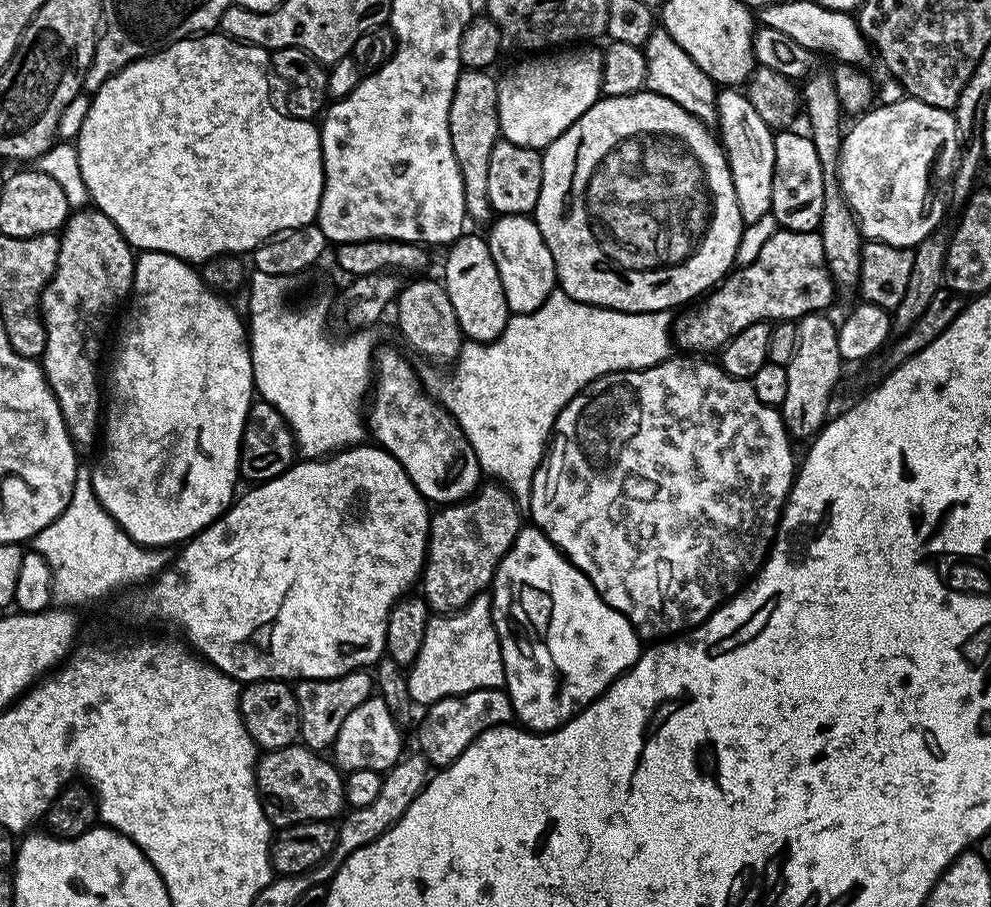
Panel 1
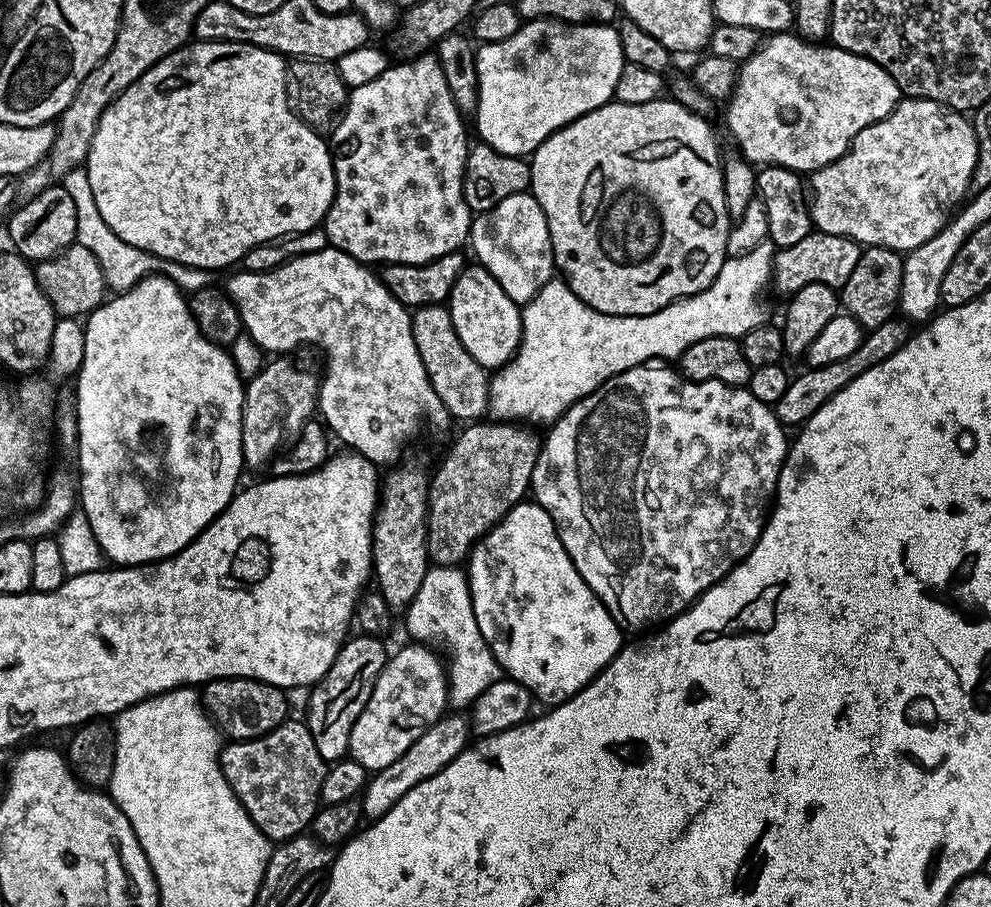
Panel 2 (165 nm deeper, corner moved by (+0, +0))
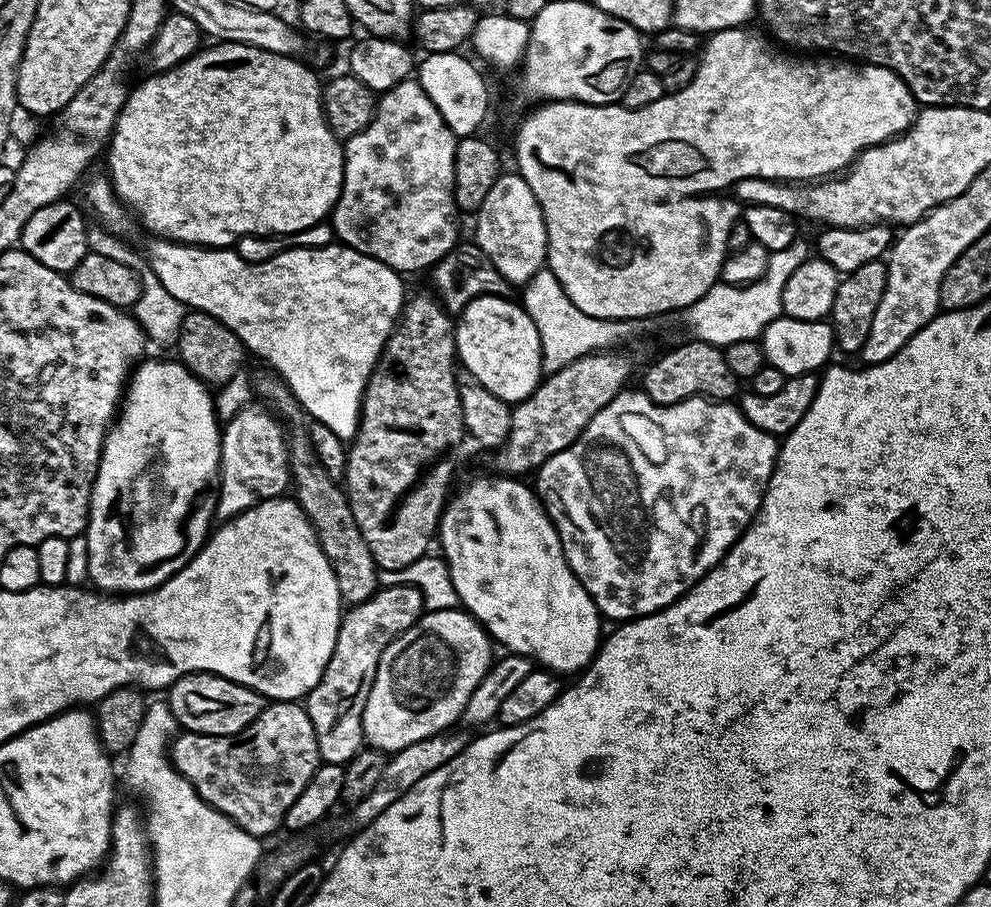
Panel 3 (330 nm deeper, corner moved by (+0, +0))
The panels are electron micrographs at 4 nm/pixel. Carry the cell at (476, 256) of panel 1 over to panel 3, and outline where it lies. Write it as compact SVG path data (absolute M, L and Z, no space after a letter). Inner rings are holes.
M479 296L459 313L456 330L456 354L471 379L490 394L498 394L510 406L526 399L540 385L544 355L540 335L527 312L512 298Z

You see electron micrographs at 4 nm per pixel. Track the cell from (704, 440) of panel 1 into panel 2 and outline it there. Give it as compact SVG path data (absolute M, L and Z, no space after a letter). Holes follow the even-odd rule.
M641 366L639 368L631 368L622 374L618 374L614 378L610 378L606 382L602 382L602 386L598 386L591 394L571 404L571 406L556 419L551 427L547 429L547 432L548 437L546 435L543 437L540 456L537 459L537 464L534 466L530 487L531 495L536 495L533 496L535 503L541 504L546 510L546 514L550 514L550 518L556 523L558 538L562 542L566 554L574 562L574 566L578 570L580 577L588 583L590 590L594 590L594 594L604 603L608 613L613 616L617 622L624 626L629 624L632 628L644 628L647 624L657 623L656 625L659 625L661 622L671 620L672 617L676 616L679 612L685 612L706 589L710 586L714 586L718 581L723 580L726 574L730 574L730 570L735 564L741 564L750 554L750 550L754 550L754 546L762 534L764 525L768 523L770 509L773 507L776 498L776 487L778 486L780 471L784 465L784 460L788 457L790 447L790 436L784 433L787 432L785 425L780 423L780 419L777 418L775 411L773 411L769 405L758 402L758 398L754 398L754 394L749 392L747 387L723 384L717 380L687 380L684 376L680 375L679 371L672 369L671 372L668 366Z

